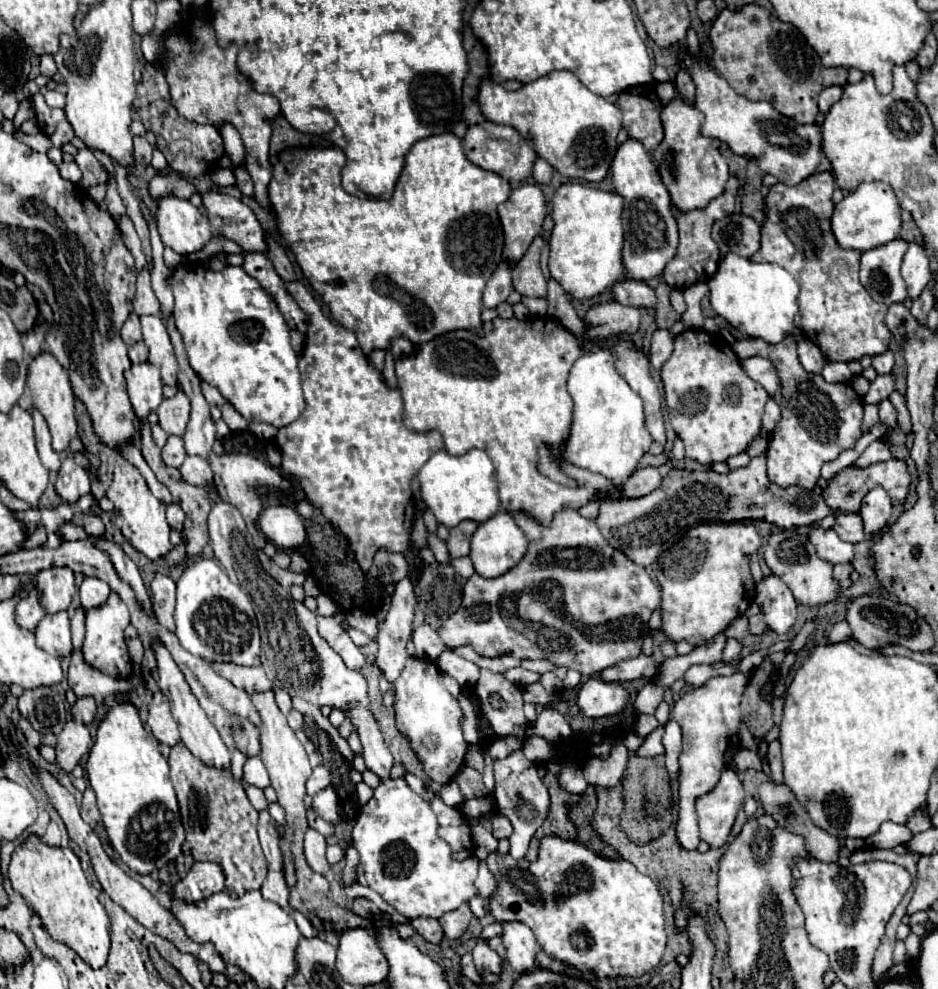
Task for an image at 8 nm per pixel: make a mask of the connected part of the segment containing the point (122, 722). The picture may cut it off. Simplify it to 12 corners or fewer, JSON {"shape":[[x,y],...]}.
{"shape":[[131,702],[85,770],[111,846],[155,876],[185,836],[169,764]]}

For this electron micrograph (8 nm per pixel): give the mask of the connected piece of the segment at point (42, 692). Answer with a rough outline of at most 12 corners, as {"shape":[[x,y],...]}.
{"shape":[[53,688],[25,690],[19,712],[41,734],[67,722]]}

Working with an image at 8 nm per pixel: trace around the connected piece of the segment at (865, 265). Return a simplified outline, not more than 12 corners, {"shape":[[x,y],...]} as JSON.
{"shape":[[905,240],[861,254],[859,282],[887,306],[907,298]]}

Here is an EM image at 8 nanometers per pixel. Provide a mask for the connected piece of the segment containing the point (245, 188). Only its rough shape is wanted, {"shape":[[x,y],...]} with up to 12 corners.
{"shape":[[245,166],[234,167],[236,187],[252,197],[254,185]]}

